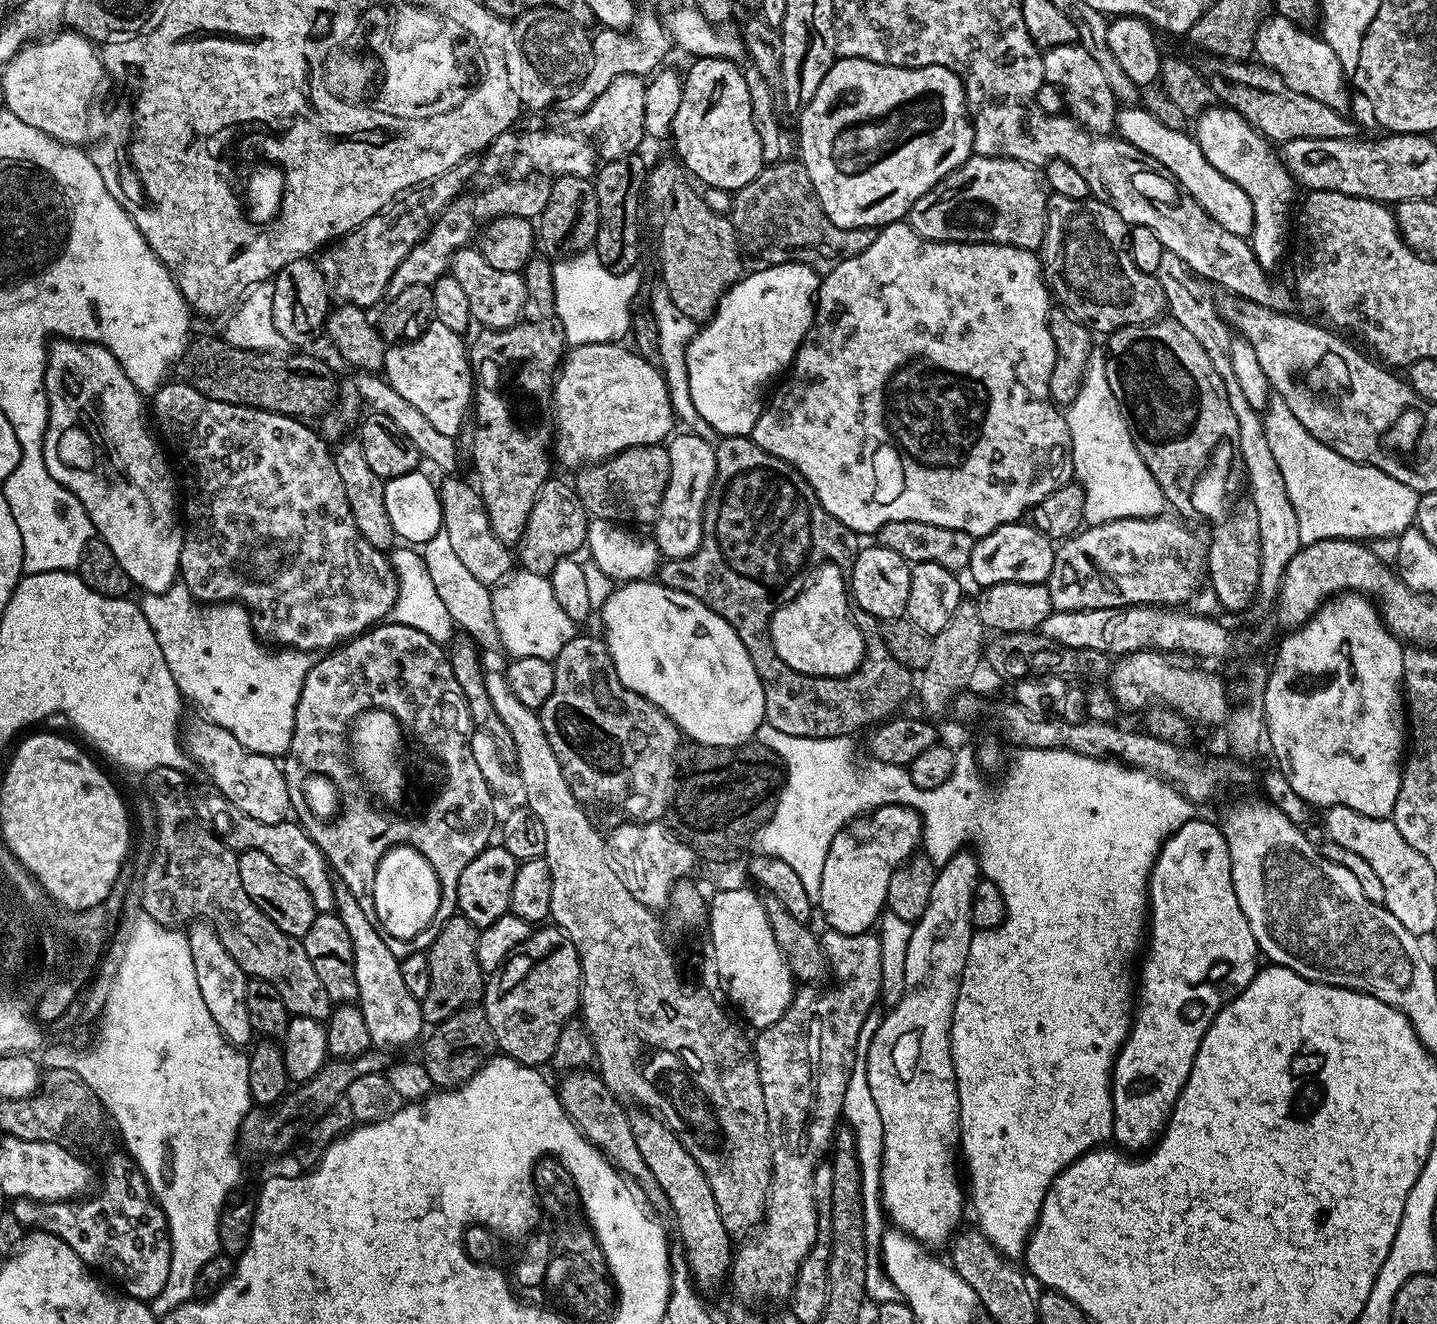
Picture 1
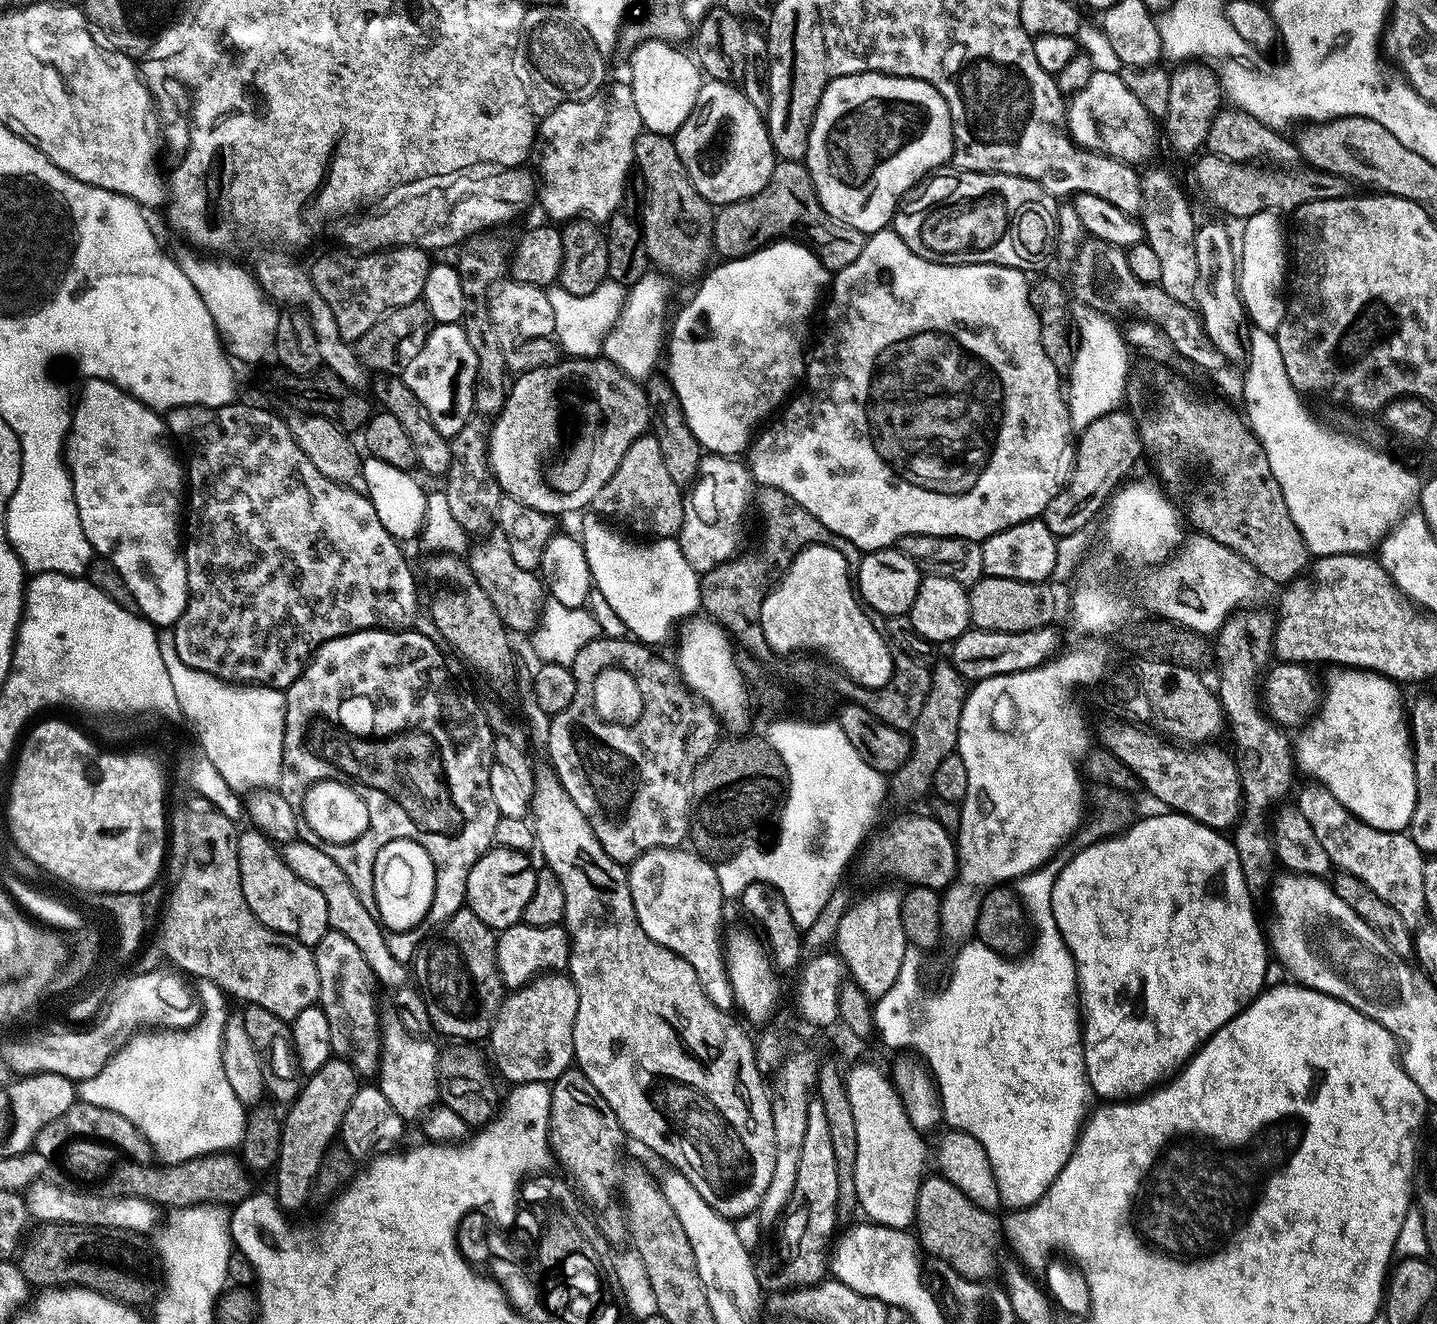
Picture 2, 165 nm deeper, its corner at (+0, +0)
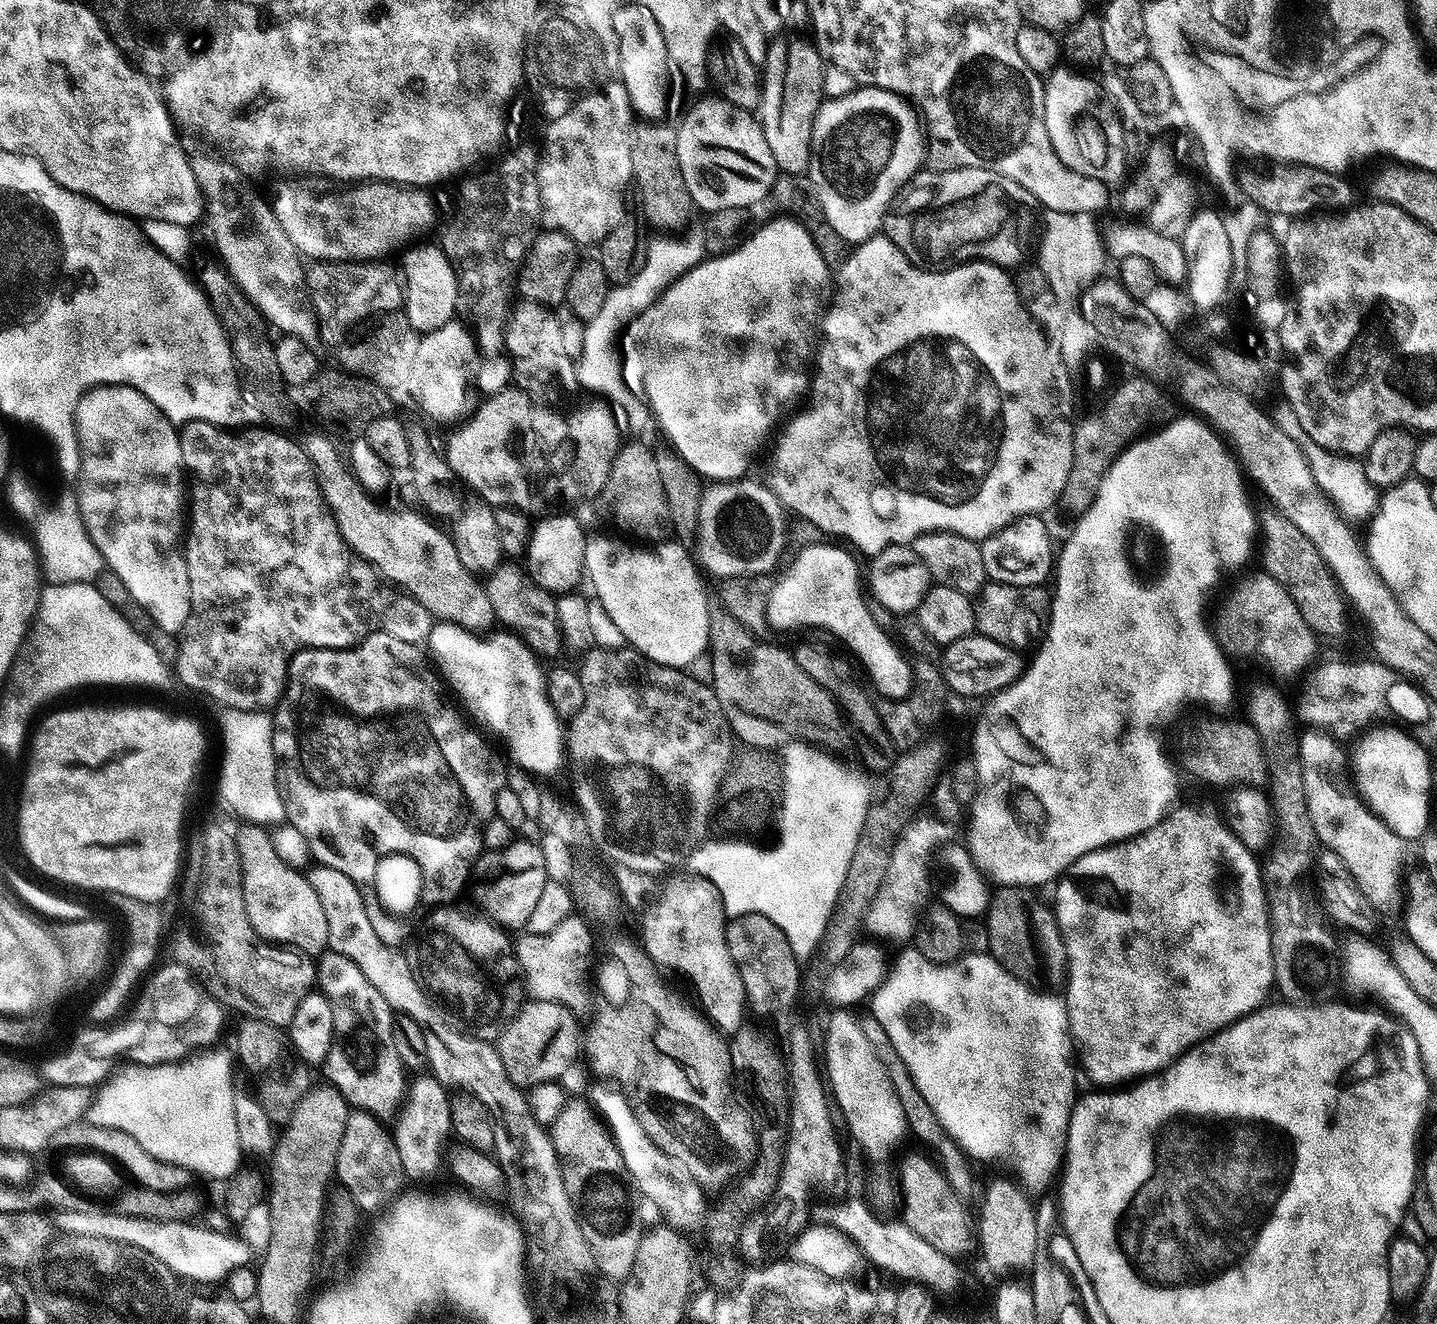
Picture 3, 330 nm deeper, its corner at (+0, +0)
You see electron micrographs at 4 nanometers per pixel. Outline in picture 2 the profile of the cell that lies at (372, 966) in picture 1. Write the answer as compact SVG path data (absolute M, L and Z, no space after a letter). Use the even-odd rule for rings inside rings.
M396 1010L385 1011L380 1022L380 1067L378 1069L378 1086L382 1094L390 1101L390 1106L398 1110L398 1114L405 1122L415 1121L420 1118L432 1105L437 1103L440 1088L436 1085L436 1057L437 1045L432 1045L430 1039L423 1035L416 1035L408 1029L400 1020L400 1014Z

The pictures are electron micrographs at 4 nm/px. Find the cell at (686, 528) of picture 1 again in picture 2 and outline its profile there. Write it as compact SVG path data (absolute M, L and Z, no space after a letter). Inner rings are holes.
M701 455L698 479L691 485L684 505L684 521L678 533L682 554L697 574L709 572L737 551L740 519L750 508L754 496L754 481L745 465L731 456Z

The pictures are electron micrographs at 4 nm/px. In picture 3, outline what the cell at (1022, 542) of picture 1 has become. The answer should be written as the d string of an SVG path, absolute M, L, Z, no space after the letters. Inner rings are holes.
M1020 516L1014 522L1010 522L1002 530L998 530L992 536L979 541L982 550L982 566L986 566L988 580L997 584L1009 584L1019 588L1034 588L1043 585L1043 580L1053 575L1054 572L1054 548L1052 552L1052 536L1048 528L1043 524L1040 516Z

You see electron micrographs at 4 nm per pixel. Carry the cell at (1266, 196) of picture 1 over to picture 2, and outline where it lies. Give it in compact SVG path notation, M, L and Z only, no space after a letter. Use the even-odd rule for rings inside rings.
M1275 211L1259 212L1247 217L1244 224L1244 241L1238 244L1238 283L1240 297L1244 303L1244 312L1248 316L1251 327L1266 330L1275 334L1278 326L1282 326L1282 318L1288 309L1286 303L1286 277L1290 272L1290 252L1284 249L1284 228L1280 225L1281 217Z

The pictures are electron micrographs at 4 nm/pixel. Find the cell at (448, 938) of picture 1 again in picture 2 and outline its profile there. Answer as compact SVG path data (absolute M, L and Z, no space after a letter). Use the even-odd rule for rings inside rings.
M466 906L458 910L458 914L454 914L454 918L450 918L450 922L446 922L439 928L441 934L446 934L450 938L454 938L460 946L460 950L464 950L468 962L470 962L470 970L474 974L474 978L478 980L478 986L482 986L480 990L486 988L486 992L494 992L494 1002L484 1002L482 1014L476 1020L470 1022L462 1022L456 1020L452 1016L446 1014L446 1010L438 1010L438 1008L428 1008L431 1027L437 1032L440 1031L444 1036L452 1036L456 1042L480 1042L480 1039L491 1037L492 1027L490 1022L496 1021L496 1016L490 1014L492 1010L499 1010L500 1003L503 1002L506 995L506 989L502 978L498 974L498 962L496 961L496 937L497 933L490 926L486 926L486 922L482 922L482 918L478 918L478 914L474 914ZM484 980L484 982L482 982ZM488 982L490 982L490 990L488 990Z

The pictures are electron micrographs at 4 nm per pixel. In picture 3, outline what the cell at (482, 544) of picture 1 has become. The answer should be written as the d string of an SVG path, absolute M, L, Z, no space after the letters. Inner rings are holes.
M504 562L493 570L483 585L493 606L495 619L504 623L507 631L519 635L530 650L546 656L556 655L563 647L563 635L556 613L553 593L533 584L523 567L515 568L515 563Z

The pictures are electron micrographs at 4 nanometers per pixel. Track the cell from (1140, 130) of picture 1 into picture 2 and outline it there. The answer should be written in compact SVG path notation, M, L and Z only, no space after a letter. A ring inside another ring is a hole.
M1093 71L1083 90L1073 95L1066 110L1069 135L1080 145L1092 151L1101 151L1116 160L1133 166L1148 156L1148 143L1156 136L1158 124L1154 117L1130 94L1126 82L1122 82L1119 71Z

